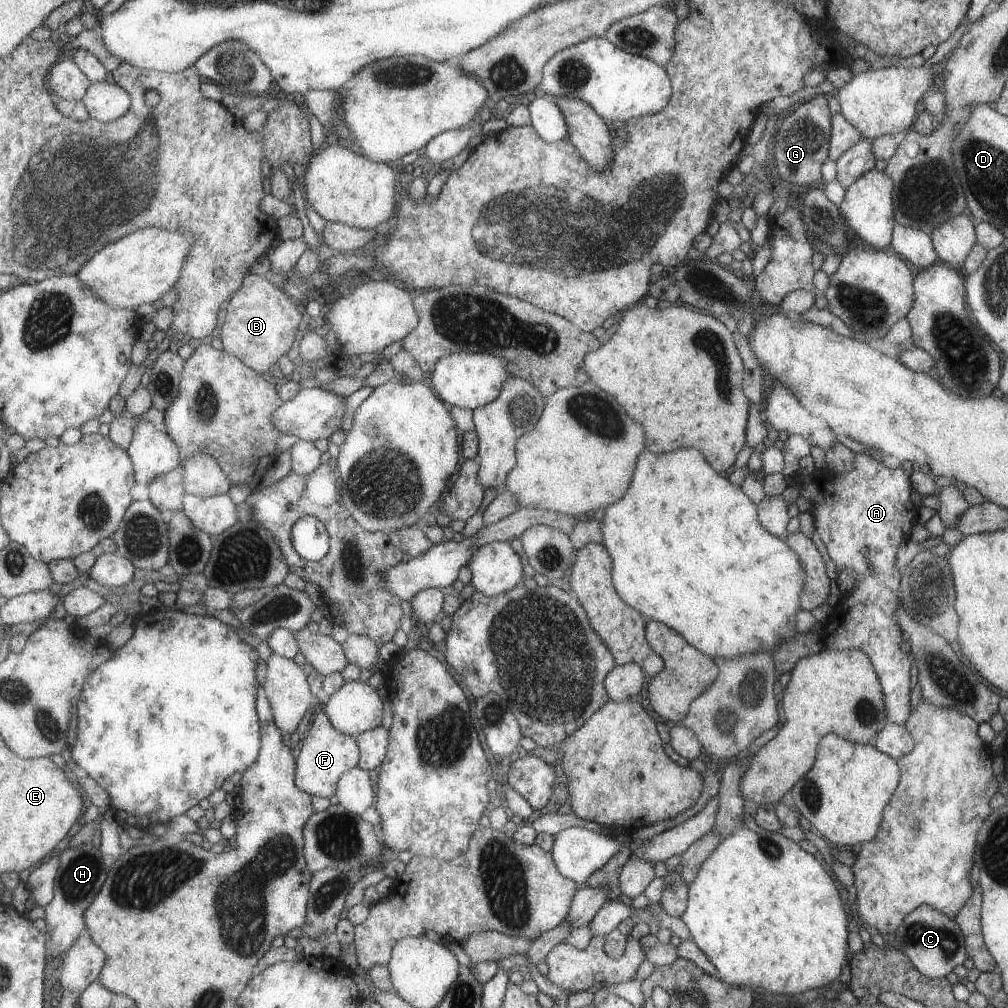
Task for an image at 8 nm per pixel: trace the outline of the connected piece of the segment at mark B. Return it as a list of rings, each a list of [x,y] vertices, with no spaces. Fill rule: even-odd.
[[[246,274],[240,283],[240,289],[227,302],[223,313],[225,319],[222,320],[218,336],[221,351],[235,356],[259,375],[277,363],[295,340],[299,314],[291,300],[279,288],[275,288],[275,281],[268,282],[259,276]]]

